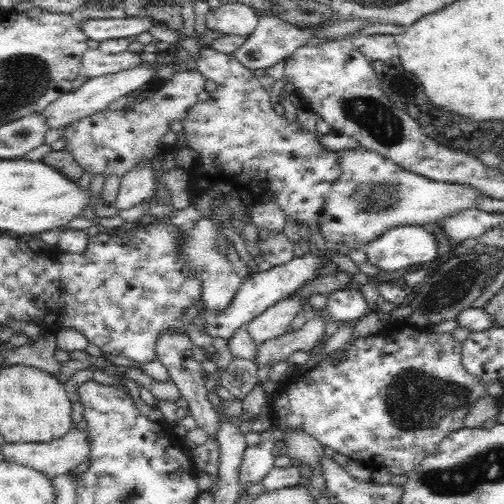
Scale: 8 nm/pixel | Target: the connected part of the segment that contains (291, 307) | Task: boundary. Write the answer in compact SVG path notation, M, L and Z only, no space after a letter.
M288 297L278 300L274 306L266 308L260 316L255 316L254 320L247 323L248 333L256 344L260 344L268 339L276 338L289 331L292 320L298 314L306 314L302 297Z

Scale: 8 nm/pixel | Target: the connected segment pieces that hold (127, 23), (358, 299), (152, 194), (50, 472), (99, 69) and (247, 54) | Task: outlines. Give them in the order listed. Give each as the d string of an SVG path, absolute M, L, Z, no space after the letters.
M148 15L126 18L89 18L80 21L80 27L89 39L103 40L128 38L142 32L148 32L154 26L154 20Z
M344 288L330 293L327 297L326 309L334 320L354 323L362 316L366 316L372 309L360 289Z
M140 162L136 168L130 169L122 178L120 192L113 205L118 210L132 208L136 204L157 202L157 184L154 177L153 164L151 162Z
M76 428L49 443L6 443L2 446L4 461L36 469L50 480L68 473L84 462L88 454L88 433Z
M88 48L81 56L80 61L79 75L86 80L111 75L121 70L128 70L137 67L143 62L140 59L140 53L132 52L130 49L121 53L107 55L99 48Z
M257 14L258 24L256 28L247 36L246 42L237 48L232 54L244 67L252 70L257 68L270 68L274 66L280 60L286 60L292 56L300 47L308 44L308 40L312 38L342 38L346 34L352 34L364 28L368 24L368 21L362 21L362 19L348 19L341 21L328 21L321 27L314 27L313 29L306 29L292 26L292 24L283 21L275 15Z

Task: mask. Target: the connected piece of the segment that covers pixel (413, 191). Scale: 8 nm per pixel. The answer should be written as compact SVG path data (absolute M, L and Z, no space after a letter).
M364 148L339 151L339 164L340 167L337 167L339 178L331 187L331 196L322 206L322 218L320 218L319 231L328 245L344 243L350 249L363 250L366 244L378 238L388 229L398 225L432 224L441 218L444 220L446 217L457 215L461 210L475 207L477 199L486 197L480 191L466 185L440 183L415 174L415 172L408 172L392 163L392 160Z

